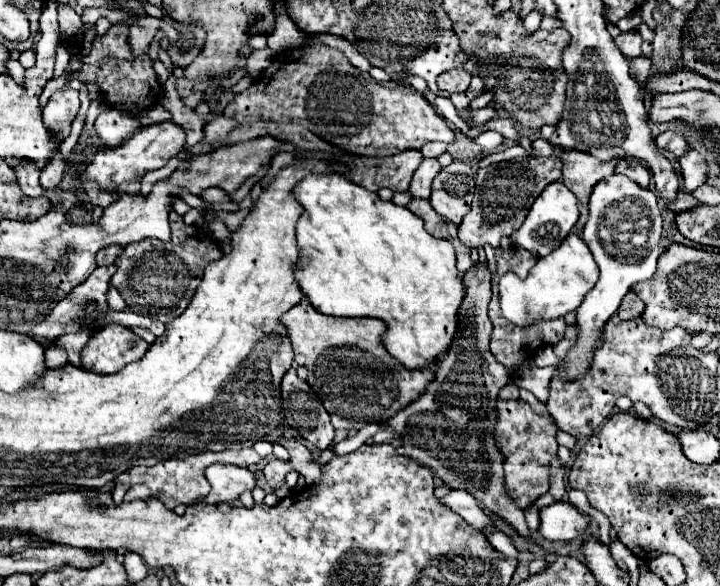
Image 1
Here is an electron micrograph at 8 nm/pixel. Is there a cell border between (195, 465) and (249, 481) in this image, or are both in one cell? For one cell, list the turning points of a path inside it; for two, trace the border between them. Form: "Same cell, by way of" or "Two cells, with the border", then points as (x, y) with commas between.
Two cells, with the border (201, 502), (209, 496), (209, 489), (211, 489), (209, 482), (204, 476), (204, 470), (208, 466), (222, 463), (248, 467)

